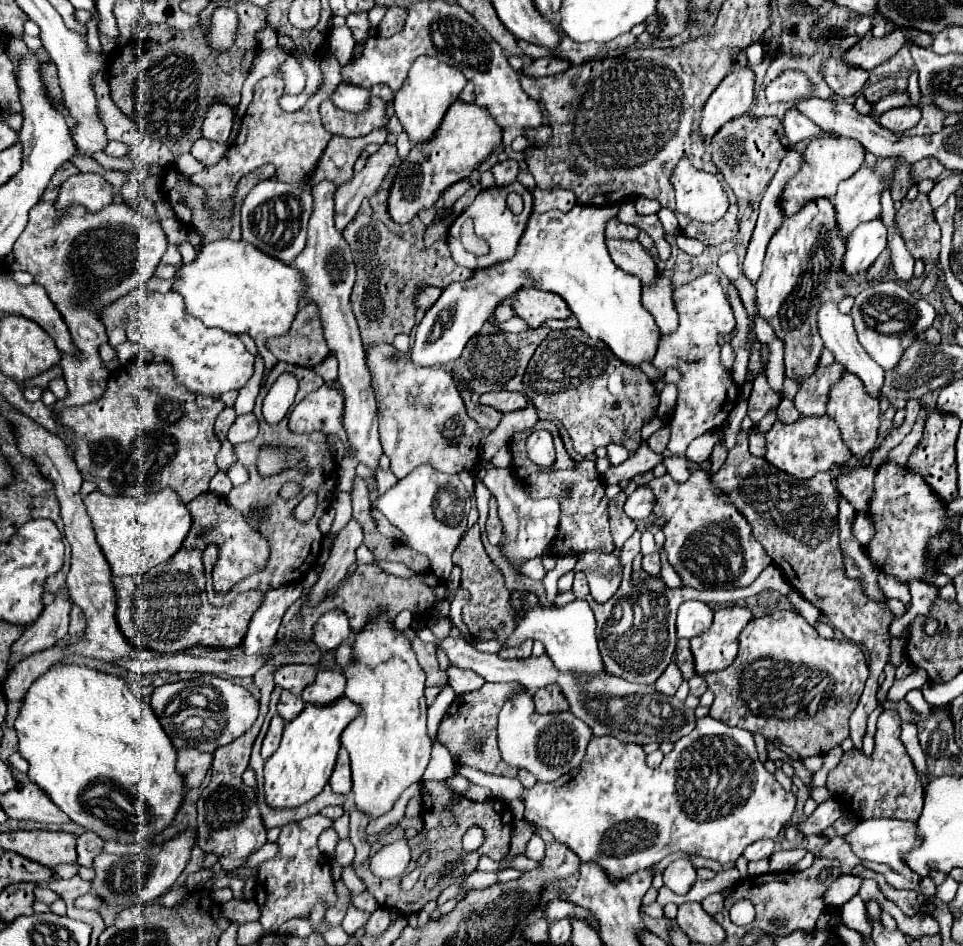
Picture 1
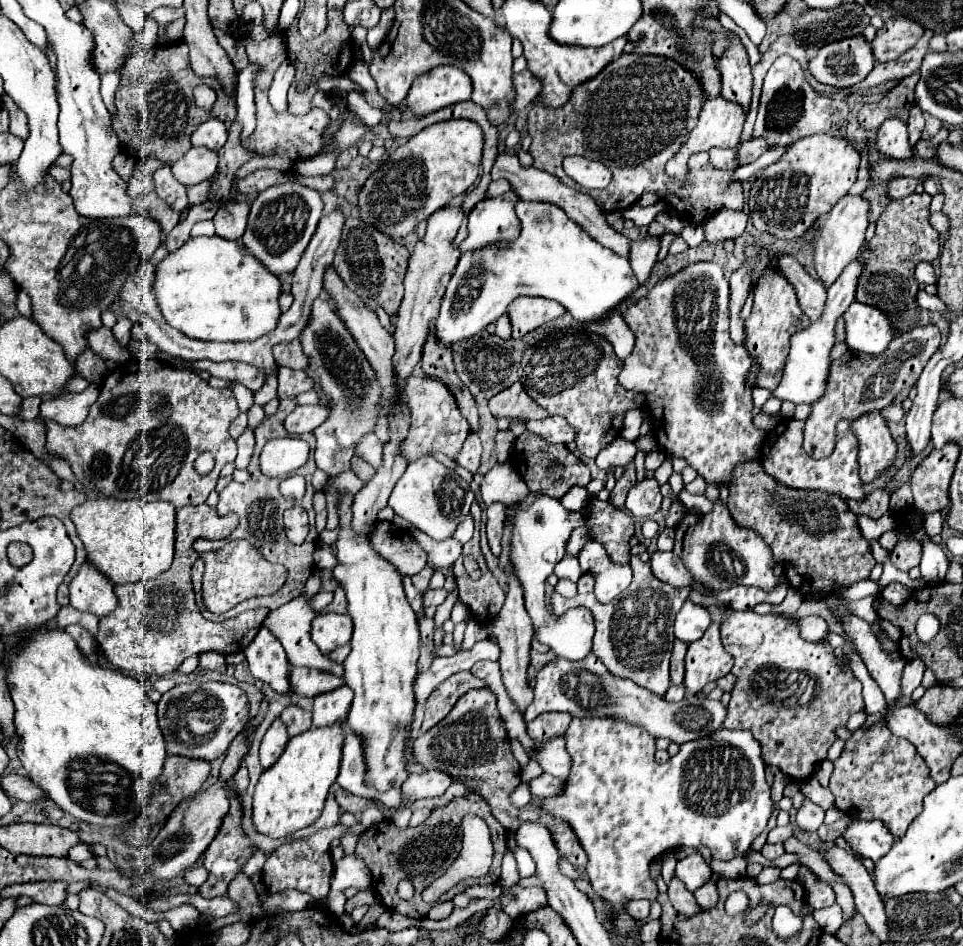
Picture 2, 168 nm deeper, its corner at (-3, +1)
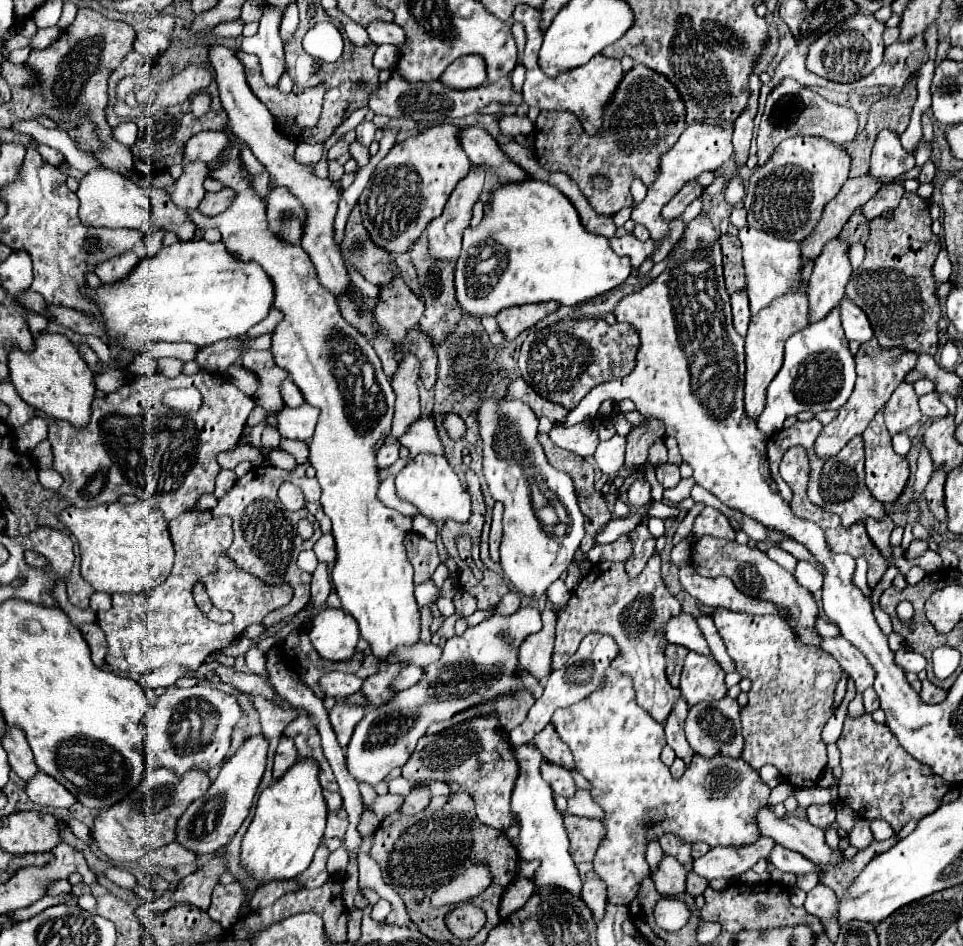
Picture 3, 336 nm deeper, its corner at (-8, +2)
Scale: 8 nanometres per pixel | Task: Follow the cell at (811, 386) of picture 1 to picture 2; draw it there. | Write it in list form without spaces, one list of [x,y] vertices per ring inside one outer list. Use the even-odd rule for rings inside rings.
[[[917,325],[911,331],[895,337],[887,351],[879,357],[861,351],[847,351],[843,357],[835,359],[825,383],[825,395],[821,395],[817,403],[811,403],[811,413],[805,421],[803,449],[815,459],[827,457],[835,447],[835,425],[839,419],[855,419],[873,409],[889,407],[897,395],[915,387],[925,363],[937,349],[939,329],[935,325]]]

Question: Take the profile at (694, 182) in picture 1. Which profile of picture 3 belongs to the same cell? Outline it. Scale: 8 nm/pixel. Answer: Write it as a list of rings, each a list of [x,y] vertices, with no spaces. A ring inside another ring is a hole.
[[[694,124],[688,126],[682,136],[678,138],[678,142],[660,158],[660,174],[658,178],[648,186],[648,194],[646,198],[636,204],[632,208],[630,220],[644,224],[650,230],[650,236],[656,244],[654,252],[648,256],[652,262],[660,262],[668,256],[668,252],[672,250],[674,242],[680,238],[680,228],[682,228],[682,220],[674,218],[674,220],[664,220],[662,218],[662,208],[676,196],[676,192],[680,192],[680,188],[690,182],[692,178],[696,178],[702,172],[714,172],[718,170],[730,156],[732,156],[732,128],[730,126],[718,126],[718,124]]]

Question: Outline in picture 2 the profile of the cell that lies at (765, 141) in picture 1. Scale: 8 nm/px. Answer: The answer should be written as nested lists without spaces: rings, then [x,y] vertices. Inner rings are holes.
[[[751,137],[747,141],[741,141],[733,151],[737,153],[737,161],[739,165],[747,165],[747,163],[753,163],[755,159],[761,157],[763,151],[769,149],[769,143],[765,139],[757,139],[757,137]]]

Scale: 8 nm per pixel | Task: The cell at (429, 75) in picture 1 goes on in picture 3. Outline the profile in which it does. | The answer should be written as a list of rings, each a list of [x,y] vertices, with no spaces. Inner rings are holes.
[[[478,54],[458,58],[458,62],[452,62],[444,70],[444,74],[440,76],[440,82],[456,90],[476,88],[482,82],[486,82],[486,64],[482,62],[482,58],[478,58]]]

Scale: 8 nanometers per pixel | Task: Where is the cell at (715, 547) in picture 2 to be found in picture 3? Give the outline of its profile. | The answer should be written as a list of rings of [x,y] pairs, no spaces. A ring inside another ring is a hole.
[[[704,536],[692,544],[692,566],[698,574],[708,576],[708,578],[716,578],[716,576],[732,578],[734,586],[750,598],[774,602],[774,606],[780,608],[782,618],[796,632],[796,638],[798,642],[802,642],[802,646],[810,646],[810,648],[822,646],[822,638],[816,630],[816,620],[820,614],[818,614],[818,604],[812,592],[802,588],[792,576],[792,572],[784,570],[780,564],[770,560],[762,550],[754,550],[750,546],[742,546],[736,542]]]

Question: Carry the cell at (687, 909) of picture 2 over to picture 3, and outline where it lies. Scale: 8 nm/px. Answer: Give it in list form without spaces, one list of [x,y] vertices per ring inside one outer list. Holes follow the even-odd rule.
[[[664,854],[656,872],[652,872],[650,878],[654,880],[654,886],[662,896],[674,896],[686,890],[686,868],[674,856]]]

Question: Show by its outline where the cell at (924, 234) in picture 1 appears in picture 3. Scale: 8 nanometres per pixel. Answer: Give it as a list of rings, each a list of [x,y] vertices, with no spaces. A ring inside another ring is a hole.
[[[904,192],[890,222],[882,216],[870,222],[864,262],[846,284],[846,298],[870,318],[874,338],[884,350],[902,346],[902,350],[926,352],[930,356],[938,352],[938,320],[942,308],[932,266],[940,252],[940,238],[932,234],[930,224],[928,200],[916,196],[916,192]]]

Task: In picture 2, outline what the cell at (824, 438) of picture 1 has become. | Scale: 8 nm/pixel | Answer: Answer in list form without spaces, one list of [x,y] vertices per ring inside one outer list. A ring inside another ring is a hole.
[[[783,419],[765,439],[761,447],[761,463],[769,475],[779,479],[787,487],[795,489],[825,489],[833,495],[847,499],[863,499],[863,483],[859,479],[857,465],[857,439],[849,427],[849,421],[843,419],[837,423],[837,443],[829,457],[813,459],[803,449],[803,421]]]

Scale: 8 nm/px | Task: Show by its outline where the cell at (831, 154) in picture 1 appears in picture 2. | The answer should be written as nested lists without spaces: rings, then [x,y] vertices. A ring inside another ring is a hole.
[[[809,135],[795,141],[787,153],[763,173],[749,191],[749,215],[759,231],[779,239],[801,237],[811,223],[829,213],[857,179],[859,151],[845,139],[831,135]]]

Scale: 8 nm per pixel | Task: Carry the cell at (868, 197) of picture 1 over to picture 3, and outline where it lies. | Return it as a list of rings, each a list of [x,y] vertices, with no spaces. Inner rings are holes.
[[[834,238],[816,258],[806,292],[810,304],[810,324],[822,320],[844,298],[844,286],[848,284],[852,274],[846,252],[848,244],[840,238]]]

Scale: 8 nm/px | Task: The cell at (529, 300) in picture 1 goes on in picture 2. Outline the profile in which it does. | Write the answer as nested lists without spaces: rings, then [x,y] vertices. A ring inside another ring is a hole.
[[[517,297],[509,305],[507,315],[513,325],[513,337],[523,337],[541,327],[543,323],[565,315],[565,307],[541,297]]]

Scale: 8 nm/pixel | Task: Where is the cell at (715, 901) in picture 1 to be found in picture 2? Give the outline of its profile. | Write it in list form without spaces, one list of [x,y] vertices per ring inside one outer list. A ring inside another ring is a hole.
[[[713,881],[699,887],[693,895],[695,895],[697,903],[701,905],[701,909],[709,909],[709,907],[713,907],[713,903],[717,903],[717,887]]]

